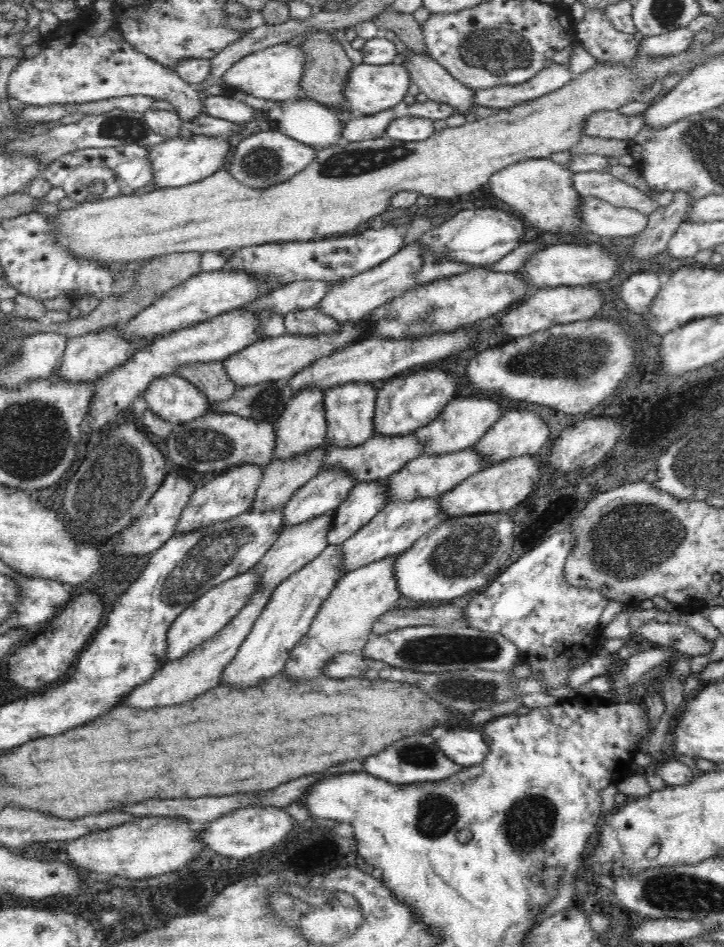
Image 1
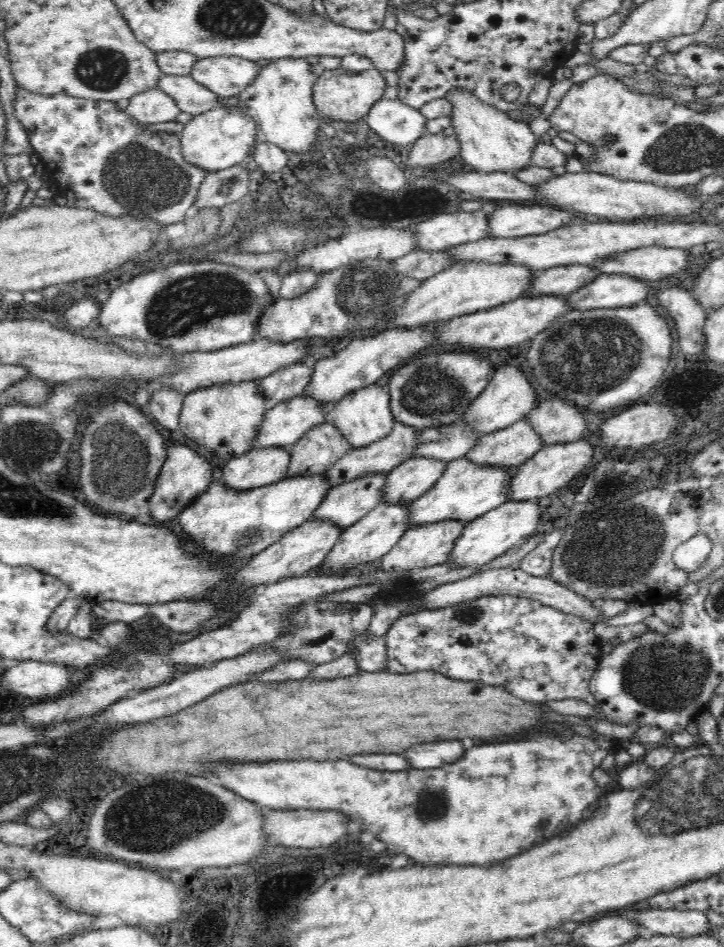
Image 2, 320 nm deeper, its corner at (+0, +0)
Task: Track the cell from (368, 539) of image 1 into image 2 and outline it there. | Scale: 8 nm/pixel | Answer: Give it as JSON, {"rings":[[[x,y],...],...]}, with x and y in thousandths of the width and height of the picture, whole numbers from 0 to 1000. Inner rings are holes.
{"rings":[[[642,484],[617,489],[616,498],[605,510],[566,532],[568,543],[564,555],[591,553],[610,549],[649,550],[678,541],[682,536],[702,529],[706,508],[713,502],[713,494],[688,494],[664,492]]]}

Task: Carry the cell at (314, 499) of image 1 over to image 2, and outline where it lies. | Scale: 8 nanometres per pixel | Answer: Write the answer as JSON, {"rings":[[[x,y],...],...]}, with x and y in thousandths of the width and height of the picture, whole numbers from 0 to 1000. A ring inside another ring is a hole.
{"rings":[[[546,445],[541,456],[533,463],[518,466],[515,469],[488,474],[450,498],[449,503],[457,510],[456,515],[475,511],[475,509],[485,509],[497,505],[497,503],[506,503],[506,501],[537,501],[544,494],[573,482],[579,473],[579,456],[580,454],[576,452]]]}

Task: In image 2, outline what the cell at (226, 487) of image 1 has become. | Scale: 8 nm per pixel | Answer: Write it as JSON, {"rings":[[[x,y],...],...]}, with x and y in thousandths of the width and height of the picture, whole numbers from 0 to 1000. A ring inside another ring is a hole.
{"rings":[[[349,473],[312,489],[307,503],[314,514],[325,518],[344,518],[391,507],[401,490],[399,473]]]}

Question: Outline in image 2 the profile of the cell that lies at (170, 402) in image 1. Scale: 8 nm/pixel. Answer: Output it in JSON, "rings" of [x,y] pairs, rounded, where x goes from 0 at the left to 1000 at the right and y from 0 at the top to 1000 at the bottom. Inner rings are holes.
{"rings":[[[341,401],[333,404],[297,405],[289,409],[272,410],[260,416],[253,422],[251,433],[247,439],[247,452],[258,463],[273,468],[296,480],[315,489],[323,483],[331,483],[349,475],[356,456],[362,452],[362,444],[367,437],[367,421],[356,411],[356,402]]]}

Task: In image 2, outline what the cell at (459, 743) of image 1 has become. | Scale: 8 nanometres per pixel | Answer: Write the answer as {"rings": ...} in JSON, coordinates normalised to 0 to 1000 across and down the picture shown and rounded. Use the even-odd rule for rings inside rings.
{"rings":[[[619,781],[619,784],[591,784],[591,786],[572,786],[572,790],[564,790],[558,798],[566,803],[569,811],[608,811],[613,807],[622,807],[633,803],[641,796],[635,781]]]}

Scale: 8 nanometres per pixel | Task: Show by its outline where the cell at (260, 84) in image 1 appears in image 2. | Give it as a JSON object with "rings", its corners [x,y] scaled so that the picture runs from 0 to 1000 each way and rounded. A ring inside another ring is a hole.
{"rings":[[[300,59],[273,62],[261,79],[301,102],[318,103],[331,100],[360,72],[351,63]]]}

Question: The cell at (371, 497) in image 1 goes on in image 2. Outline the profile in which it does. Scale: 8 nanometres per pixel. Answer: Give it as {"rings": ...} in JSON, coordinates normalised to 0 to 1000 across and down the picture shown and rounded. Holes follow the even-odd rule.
{"rings":[[[577,482],[566,484],[535,504],[533,514],[528,520],[530,532],[569,532],[586,524],[616,498],[617,489]]]}

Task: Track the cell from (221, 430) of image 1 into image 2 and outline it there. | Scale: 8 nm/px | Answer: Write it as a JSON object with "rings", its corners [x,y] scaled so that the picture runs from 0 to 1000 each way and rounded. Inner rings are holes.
{"rings":[[[423,416],[381,427],[365,437],[349,473],[401,473],[434,450],[450,447],[453,429]]]}

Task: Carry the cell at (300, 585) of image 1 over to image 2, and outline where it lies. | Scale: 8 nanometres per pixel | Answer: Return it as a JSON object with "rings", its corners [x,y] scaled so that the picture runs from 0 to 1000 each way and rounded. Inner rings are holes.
{"rings":[[[526,531],[499,549],[472,561],[472,564],[467,566],[467,572],[461,574],[461,579],[448,589],[448,593],[442,599],[448,601],[448,605],[467,606],[472,601],[489,600],[525,591],[528,587],[536,585],[550,574],[555,564],[565,559],[564,549],[566,543],[566,532]]]}

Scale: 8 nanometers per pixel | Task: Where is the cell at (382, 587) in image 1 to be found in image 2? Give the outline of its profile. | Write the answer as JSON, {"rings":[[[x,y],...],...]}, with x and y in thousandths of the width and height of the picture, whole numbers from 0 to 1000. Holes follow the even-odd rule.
{"rings":[[[610,549],[591,553],[569,554],[555,564],[550,574],[536,585],[528,587],[522,597],[528,597],[528,601],[533,601],[533,603],[548,605],[550,603],[569,604],[575,601],[615,595],[622,589],[627,572],[633,570],[633,566],[638,564],[644,553],[644,550]]]}

